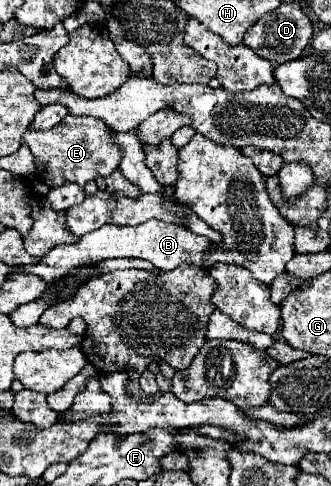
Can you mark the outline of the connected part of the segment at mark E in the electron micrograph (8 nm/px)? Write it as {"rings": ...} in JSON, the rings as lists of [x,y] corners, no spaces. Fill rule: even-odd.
{"rings":[[[69,114],[61,124],[57,124],[51,130],[45,130],[45,132],[27,130],[23,134],[21,144],[31,150],[37,166],[35,178],[43,180],[43,184],[53,188],[71,180],[71,182],[77,182],[79,186],[85,186],[89,180],[95,180],[97,176],[109,176],[113,170],[117,170],[123,154],[111,142],[111,134],[113,134],[111,128],[107,128],[103,120]]]}

